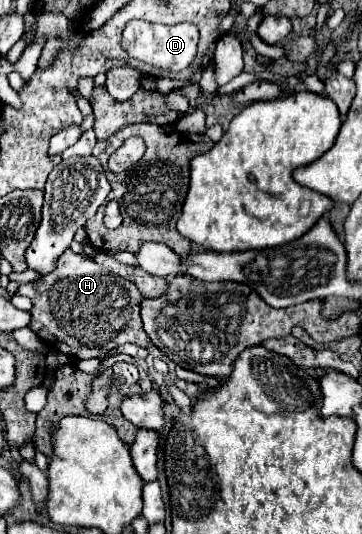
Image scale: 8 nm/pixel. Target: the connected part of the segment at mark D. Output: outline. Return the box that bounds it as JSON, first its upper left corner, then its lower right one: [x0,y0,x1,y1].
[122,20,198,73]

